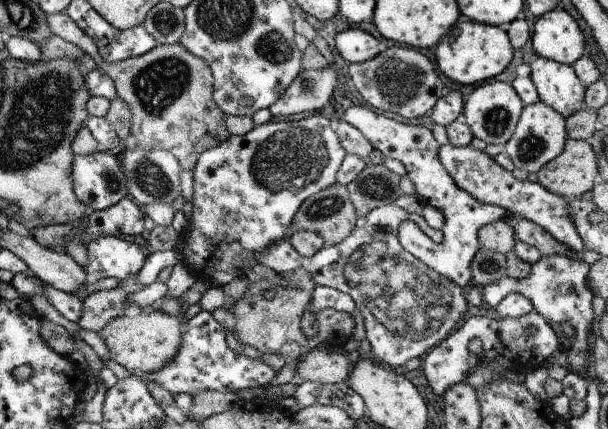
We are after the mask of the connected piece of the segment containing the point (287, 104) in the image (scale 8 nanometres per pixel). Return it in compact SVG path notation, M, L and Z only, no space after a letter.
M303 69L276 103L268 109L272 117L289 117L299 113L318 114L325 107L337 85L335 71L327 69Z

